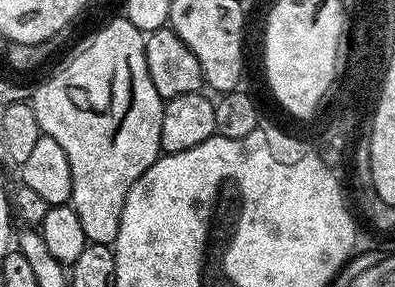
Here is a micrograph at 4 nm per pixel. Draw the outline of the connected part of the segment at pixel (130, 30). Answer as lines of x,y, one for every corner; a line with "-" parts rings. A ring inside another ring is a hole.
118,17
111,23
106,23
90,39
90,44
83,51
78,51
55,75
50,75
37,88
32,91
32,106
36,113
36,121
40,125
43,135
52,137
64,149
64,157
68,157
68,165
72,169
72,193
70,194
69,206
74,208
76,217
80,217
80,226
84,229
84,237
91,243
113,244
114,239
120,233
120,217
124,209
124,201
132,189
132,185
158,160
163,154
162,142
160,141
160,129
162,128
162,109
164,100
160,93
156,93
156,85
152,85
152,77
148,73
148,61
146,60
146,35
136,29
124,17

